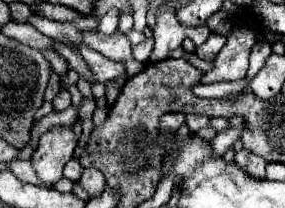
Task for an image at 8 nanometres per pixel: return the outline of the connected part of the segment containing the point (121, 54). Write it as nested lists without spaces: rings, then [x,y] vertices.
[[[85,31],[83,33],[83,45],[93,49],[93,51],[99,51],[101,55],[105,55],[113,61],[123,61],[127,65],[127,75],[131,75],[131,77],[137,75],[145,67],[145,63],[139,63],[133,59],[131,43],[119,31],[113,35],[103,35],[97,31]]]

